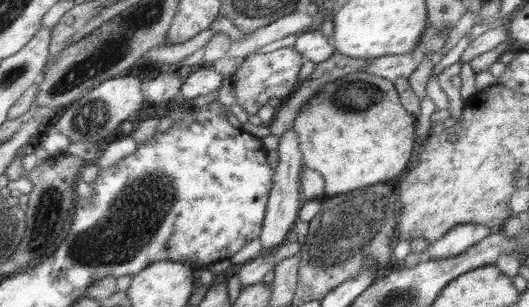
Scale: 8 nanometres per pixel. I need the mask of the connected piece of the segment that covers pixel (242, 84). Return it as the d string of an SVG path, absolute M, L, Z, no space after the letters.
M293 46L282 47L265 54L247 55L230 78L234 85L235 102L251 116L255 115L271 97L288 98L300 83L296 75L303 60L304 57Z

